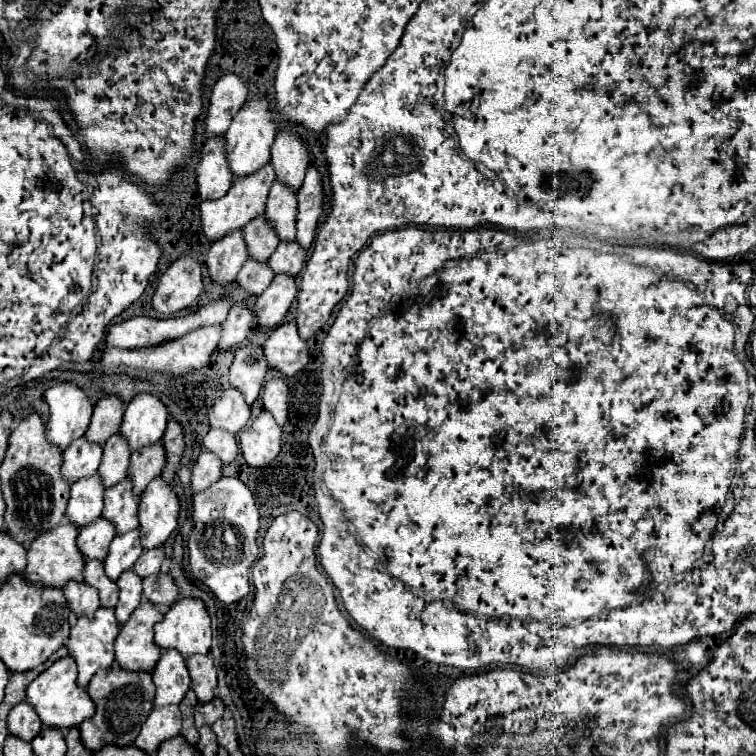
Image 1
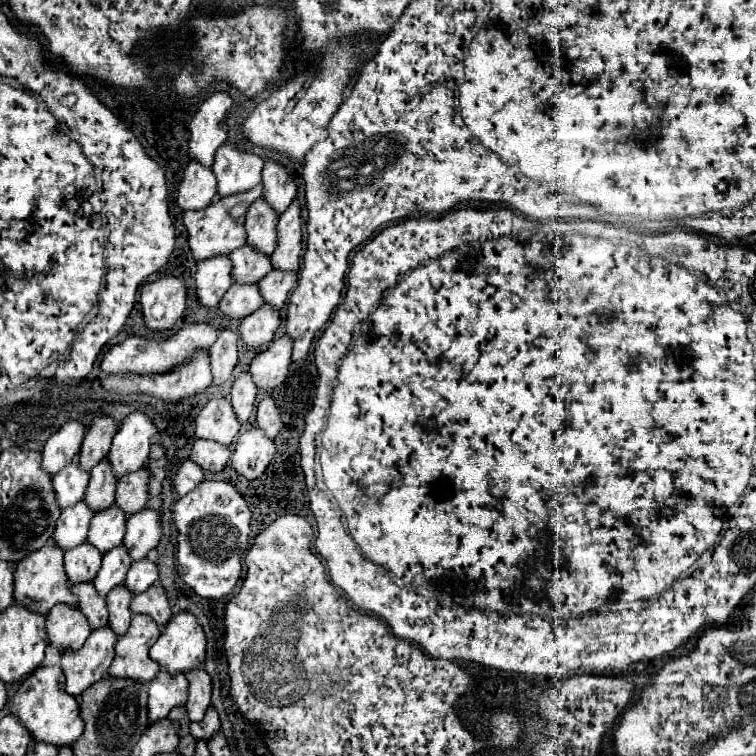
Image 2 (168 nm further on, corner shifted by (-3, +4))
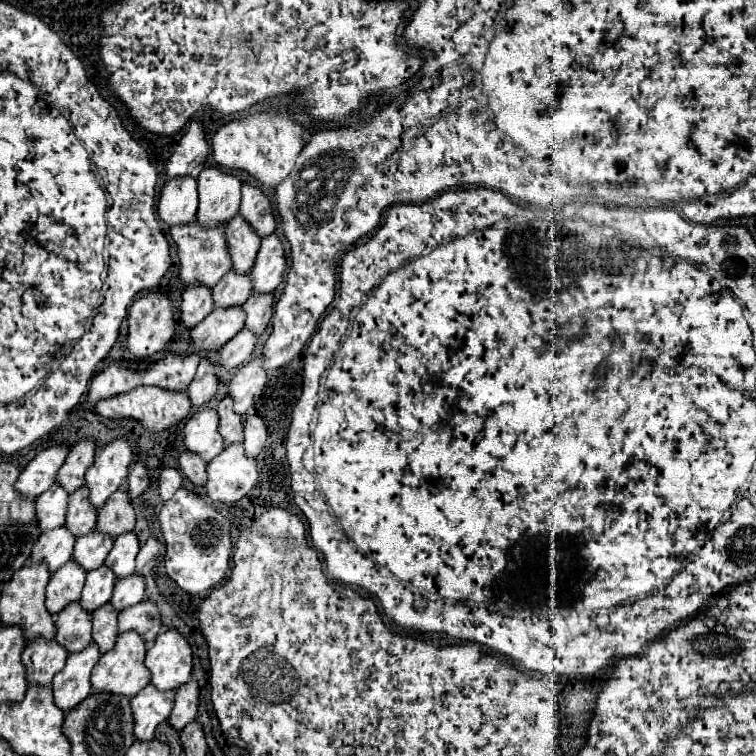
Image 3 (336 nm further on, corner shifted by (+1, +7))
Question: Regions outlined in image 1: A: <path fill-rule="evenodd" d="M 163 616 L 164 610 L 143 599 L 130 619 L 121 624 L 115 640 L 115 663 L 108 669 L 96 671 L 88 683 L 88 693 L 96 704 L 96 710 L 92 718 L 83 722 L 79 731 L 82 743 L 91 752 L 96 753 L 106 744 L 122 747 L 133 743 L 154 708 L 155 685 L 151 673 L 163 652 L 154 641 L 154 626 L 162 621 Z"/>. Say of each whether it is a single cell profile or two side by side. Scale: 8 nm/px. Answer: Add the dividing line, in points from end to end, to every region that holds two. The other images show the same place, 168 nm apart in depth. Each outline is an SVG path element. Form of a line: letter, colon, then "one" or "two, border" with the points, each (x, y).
A: two, border (115, 663), (126, 669), (151, 672)

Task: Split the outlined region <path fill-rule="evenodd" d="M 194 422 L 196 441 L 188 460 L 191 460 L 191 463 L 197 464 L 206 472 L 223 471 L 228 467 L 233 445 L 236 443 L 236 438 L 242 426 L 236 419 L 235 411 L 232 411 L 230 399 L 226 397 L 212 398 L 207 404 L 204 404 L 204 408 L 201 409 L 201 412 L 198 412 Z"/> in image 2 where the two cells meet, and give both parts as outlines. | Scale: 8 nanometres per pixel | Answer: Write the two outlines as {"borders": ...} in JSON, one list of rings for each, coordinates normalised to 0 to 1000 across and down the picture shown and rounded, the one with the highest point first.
{"borders":[[[[299,525],[276,529],[257,558],[258,581],[280,582],[304,593],[312,586],[320,563],[307,544],[304,528]]],[[[259,581],[249,603],[253,612],[261,614],[272,624],[292,624],[304,611],[307,593],[295,591],[295,589],[280,582]]]]}

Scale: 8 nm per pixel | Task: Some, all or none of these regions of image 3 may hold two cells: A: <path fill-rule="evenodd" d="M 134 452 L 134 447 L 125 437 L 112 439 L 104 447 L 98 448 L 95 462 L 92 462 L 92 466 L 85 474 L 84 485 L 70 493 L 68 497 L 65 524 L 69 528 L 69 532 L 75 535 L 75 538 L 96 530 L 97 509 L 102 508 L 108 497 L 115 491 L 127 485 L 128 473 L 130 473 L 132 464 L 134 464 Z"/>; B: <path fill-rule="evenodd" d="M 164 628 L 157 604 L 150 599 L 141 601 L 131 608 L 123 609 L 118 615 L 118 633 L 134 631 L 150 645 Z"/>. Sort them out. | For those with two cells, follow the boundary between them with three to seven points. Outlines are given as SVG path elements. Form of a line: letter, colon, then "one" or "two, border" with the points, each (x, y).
A: two, border (84, 485), (87, 488), (87, 498), (96, 509)
B: one

